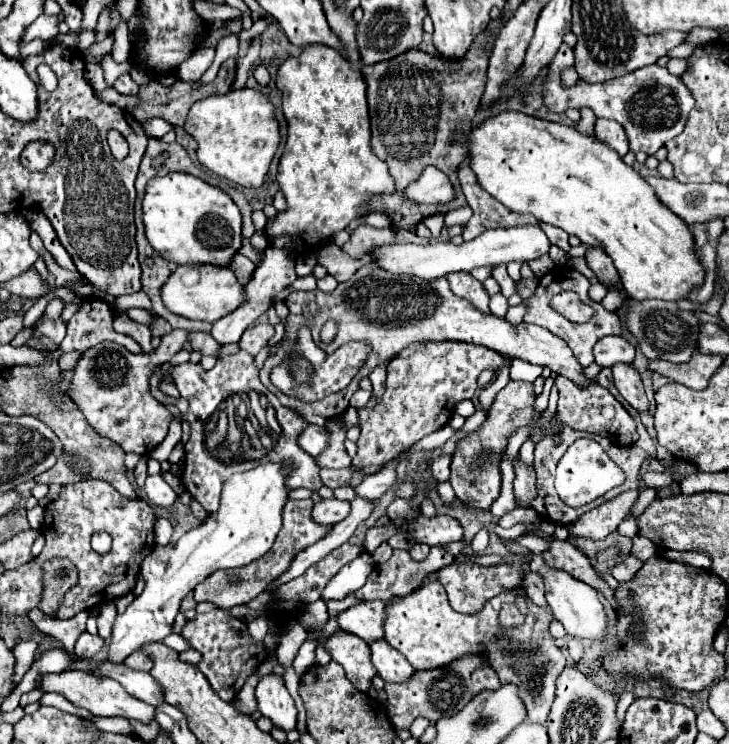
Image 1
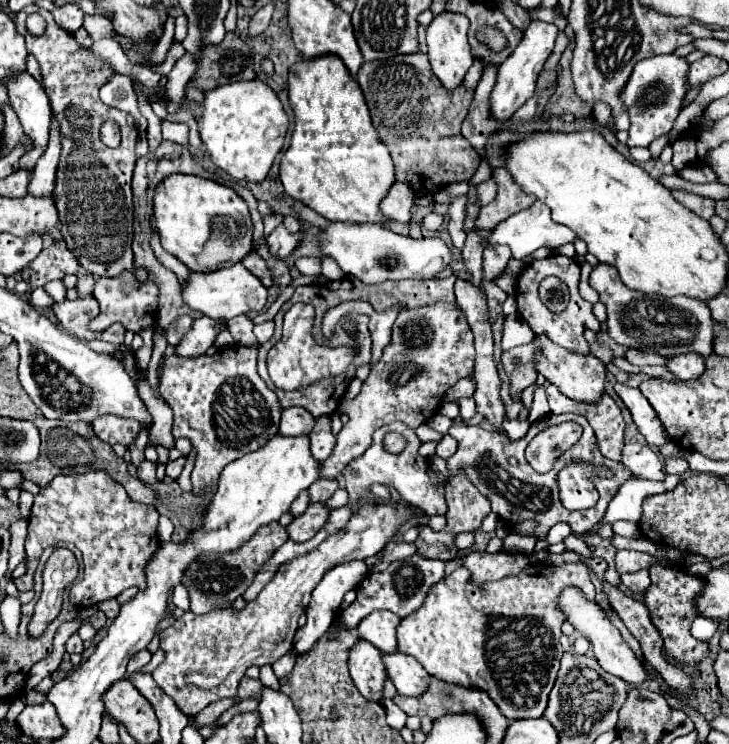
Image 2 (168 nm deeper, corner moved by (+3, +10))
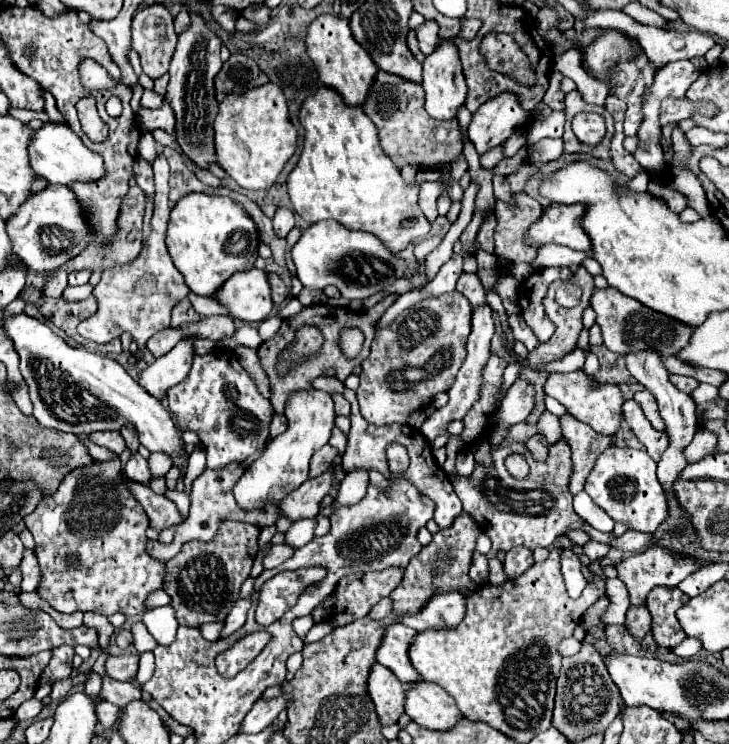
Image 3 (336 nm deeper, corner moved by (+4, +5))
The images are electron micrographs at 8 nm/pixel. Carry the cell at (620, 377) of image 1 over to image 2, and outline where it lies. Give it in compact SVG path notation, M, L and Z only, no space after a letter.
M615 383L615 393L623 399L627 409L631 411L635 425L639 427L649 445L659 447L669 441L661 421L657 419L657 413L651 409L649 401L643 397L643 393L639 393L639 389L631 389L625 383Z

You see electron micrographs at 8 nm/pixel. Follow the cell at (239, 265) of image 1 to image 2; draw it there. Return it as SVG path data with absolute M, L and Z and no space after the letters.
M251 251L243 261L243 267L249 269L265 287L271 287L273 281L271 281L271 271L267 269L267 263L257 255L257 251Z

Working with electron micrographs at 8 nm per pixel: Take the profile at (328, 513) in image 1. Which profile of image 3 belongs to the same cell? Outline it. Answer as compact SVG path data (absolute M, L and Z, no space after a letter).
M278 544L278 546L274 546L274 548L268 550L268 554L266 554L264 560L262 560L262 566L264 566L264 570L278 568L278 566L280 566L284 560L288 560L292 554L294 554L294 550L292 550L288 544Z

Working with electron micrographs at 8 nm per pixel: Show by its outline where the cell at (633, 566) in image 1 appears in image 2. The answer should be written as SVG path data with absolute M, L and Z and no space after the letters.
M641 569L637 573L623 573L621 583L631 591L631 593L643 593L647 589L649 581L649 569Z

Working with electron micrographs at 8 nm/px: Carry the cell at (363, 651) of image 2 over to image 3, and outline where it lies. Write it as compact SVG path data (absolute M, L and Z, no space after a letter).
M374 664L374 670L370 672L368 692L382 726L396 724L398 718L404 714L406 686L398 682L398 678L394 678L394 674L382 664Z

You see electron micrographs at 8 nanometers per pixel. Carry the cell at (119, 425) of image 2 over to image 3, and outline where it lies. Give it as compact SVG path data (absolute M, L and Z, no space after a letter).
M94 432L90 434L90 440L102 448L108 448L114 454L122 454L126 450L126 442L120 436L120 432Z

